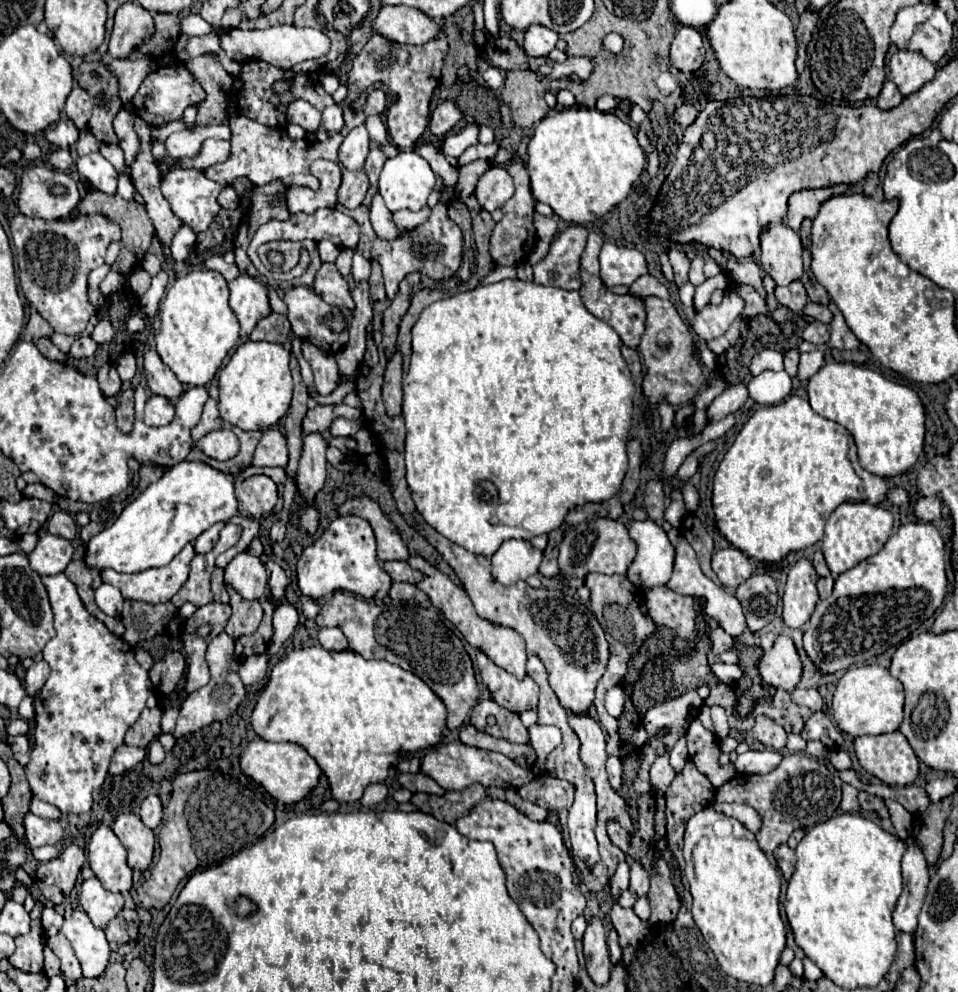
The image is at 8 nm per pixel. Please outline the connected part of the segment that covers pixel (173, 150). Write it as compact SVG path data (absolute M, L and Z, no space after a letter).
M218 124L218 126L204 126L204 128L194 128L194 130L180 130L180 132L172 132L166 138L166 150L174 160L180 158L188 158L188 156L196 156L200 152L200 146L206 138L222 138L222 140L230 140L232 132L230 126L226 124Z

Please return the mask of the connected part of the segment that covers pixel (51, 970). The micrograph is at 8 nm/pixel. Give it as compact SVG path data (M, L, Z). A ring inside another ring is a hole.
M44 938L44 972L46 972L48 976L60 974L60 960L58 960L56 954L48 948L48 938Z

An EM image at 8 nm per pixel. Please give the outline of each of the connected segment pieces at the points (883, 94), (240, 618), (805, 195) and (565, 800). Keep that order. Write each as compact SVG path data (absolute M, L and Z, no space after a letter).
M886 80L884 86L882 86L882 90L880 90L880 96L878 96L878 100L876 100L876 106L878 106L880 110L890 110L890 108L898 106L900 102L902 102L900 90L896 88L894 82Z
M226 586L230 592L230 606L232 606L232 616L226 624L226 634L232 636L234 640L246 634L252 634L262 620L262 608L260 602L250 602L244 600L234 588Z
M826 186L826 188L816 188L816 190L800 190L794 192L788 198L788 224L792 230L800 230L800 224L804 218L814 218L818 214L818 208L824 200L830 196L838 196L848 192L848 186Z
M536 776L530 784L522 786L518 794L524 800L530 800L542 808L546 808L550 814L556 814L560 818L560 824L566 822L566 812L572 806L574 800L574 788L566 780L558 780L552 776Z

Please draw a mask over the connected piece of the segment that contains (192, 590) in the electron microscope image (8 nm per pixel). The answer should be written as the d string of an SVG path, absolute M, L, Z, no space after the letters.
M196 554L190 564L190 576L186 584L174 594L172 602L176 606L182 606L184 602L192 602L196 606L204 606L212 602L212 592L210 592L210 574L214 568L214 554Z

